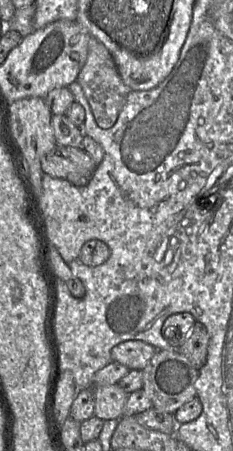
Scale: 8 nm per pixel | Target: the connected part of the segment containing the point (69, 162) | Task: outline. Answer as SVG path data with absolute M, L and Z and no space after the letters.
M60 145L42 158L41 165L44 173L61 179L72 173L92 176L98 166L83 148Z

